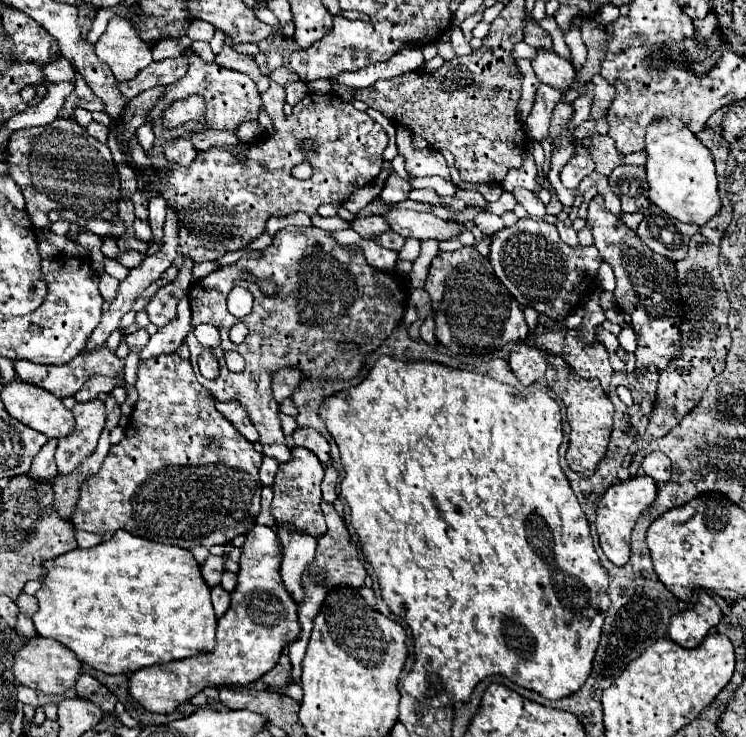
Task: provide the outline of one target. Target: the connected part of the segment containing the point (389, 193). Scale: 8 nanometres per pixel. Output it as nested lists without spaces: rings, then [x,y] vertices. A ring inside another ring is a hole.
[[[392,172],[390,178],[386,180],[382,192],[380,192],[380,200],[384,200],[384,202],[400,202],[400,200],[408,198],[410,190],[412,190],[412,186],[406,180],[402,180],[396,172]]]

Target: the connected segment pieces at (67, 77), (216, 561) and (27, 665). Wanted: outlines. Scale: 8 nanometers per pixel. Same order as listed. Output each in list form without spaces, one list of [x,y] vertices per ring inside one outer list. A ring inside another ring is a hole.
[[[58,58],[56,62],[50,62],[50,64],[46,64],[44,68],[44,74],[46,74],[46,78],[50,80],[50,82],[76,82],[76,76],[74,76],[74,70],[72,70],[72,66],[68,64],[68,60],[66,58]]]
[[[228,552],[224,556],[208,556],[202,564],[200,564],[200,572],[204,582],[214,588],[220,584],[220,578],[224,574],[224,560],[228,558]]]
[[[38,636],[38,638],[30,640],[28,644],[24,644],[24,648],[14,656],[12,674],[20,684],[24,684],[32,690],[62,696],[66,690],[70,690],[76,684],[76,678],[82,674],[82,664],[76,658],[76,654],[72,654],[72,650],[60,646],[58,642]]]

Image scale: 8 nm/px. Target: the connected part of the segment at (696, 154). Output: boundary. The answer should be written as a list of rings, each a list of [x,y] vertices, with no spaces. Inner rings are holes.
[[[676,118],[654,120],[646,130],[646,172],[650,184],[650,202],[680,222],[704,226],[714,218],[722,204],[712,152]]]

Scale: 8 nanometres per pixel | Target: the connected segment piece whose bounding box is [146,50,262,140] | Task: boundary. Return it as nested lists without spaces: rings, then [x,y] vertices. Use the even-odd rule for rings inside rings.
[[[188,50],[186,56],[190,58],[190,66],[188,66],[186,76],[184,76],[182,80],[174,82],[174,84],[168,84],[168,86],[166,86],[164,98],[154,106],[154,110],[152,110],[152,112],[148,114],[148,118],[146,118],[146,120],[152,122],[156,138],[160,138],[160,140],[182,138],[182,136],[186,136],[184,132],[192,132],[192,130],[202,130],[202,128],[204,128],[204,126],[198,124],[198,122],[194,122],[194,124],[188,122],[188,124],[184,124],[184,126],[180,126],[180,128],[176,128],[176,130],[166,130],[166,128],[162,126],[162,114],[164,114],[164,110],[166,110],[172,102],[182,100],[182,98],[188,98],[188,96],[192,96],[192,94],[198,94],[198,96],[204,98],[204,102],[206,102],[206,124],[208,124],[210,128],[236,130],[236,128],[238,128],[240,124],[244,124],[244,122],[254,122],[254,120],[258,120],[258,112],[260,112],[260,108],[262,108],[260,92],[258,92],[256,84],[254,84],[246,74],[240,74],[240,72],[236,72],[236,70],[222,68],[222,66],[218,66],[218,64],[214,64],[214,62],[212,62],[212,64],[206,64],[206,62],[204,62],[200,56],[196,56],[192,50]]]

